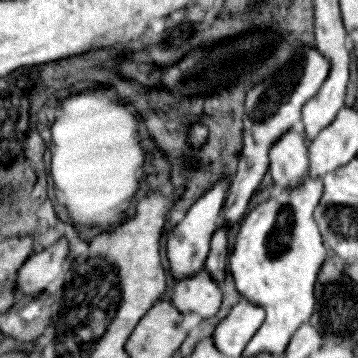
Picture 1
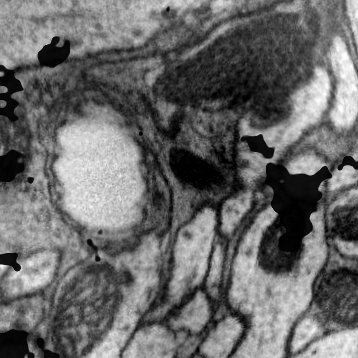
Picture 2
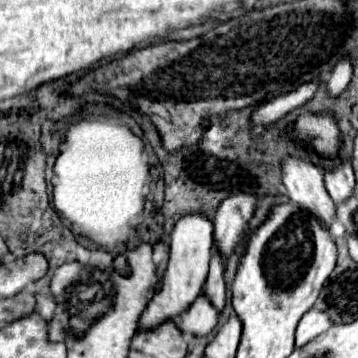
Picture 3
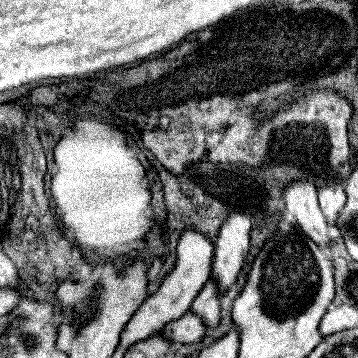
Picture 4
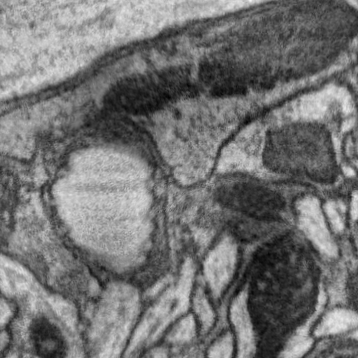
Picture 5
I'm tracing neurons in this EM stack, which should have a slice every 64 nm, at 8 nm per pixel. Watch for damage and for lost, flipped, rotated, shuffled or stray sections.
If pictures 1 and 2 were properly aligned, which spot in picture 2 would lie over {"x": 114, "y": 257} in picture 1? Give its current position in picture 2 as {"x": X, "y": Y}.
{"x": 120, "y": 263}

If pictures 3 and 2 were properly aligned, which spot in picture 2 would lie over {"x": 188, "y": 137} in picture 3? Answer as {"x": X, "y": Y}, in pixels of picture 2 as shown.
{"x": 178, "y": 141}

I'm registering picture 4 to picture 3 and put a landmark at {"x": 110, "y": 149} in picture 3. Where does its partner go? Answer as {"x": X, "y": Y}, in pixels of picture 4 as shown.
{"x": 103, "y": 147}

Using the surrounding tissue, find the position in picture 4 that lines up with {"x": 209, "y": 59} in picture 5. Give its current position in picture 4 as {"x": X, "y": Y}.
{"x": 213, "y": 57}

